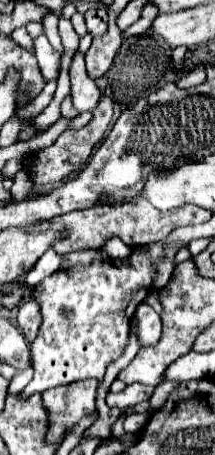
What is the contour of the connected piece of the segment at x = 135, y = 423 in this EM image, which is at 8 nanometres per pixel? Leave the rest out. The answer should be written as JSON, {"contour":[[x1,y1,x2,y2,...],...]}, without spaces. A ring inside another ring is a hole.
{"contour":[[144,412,144,414,130,414,130,416,124,418,124,430,128,434,138,434,138,432,144,430,144,426,146,426,148,420,150,420,148,412]]}

